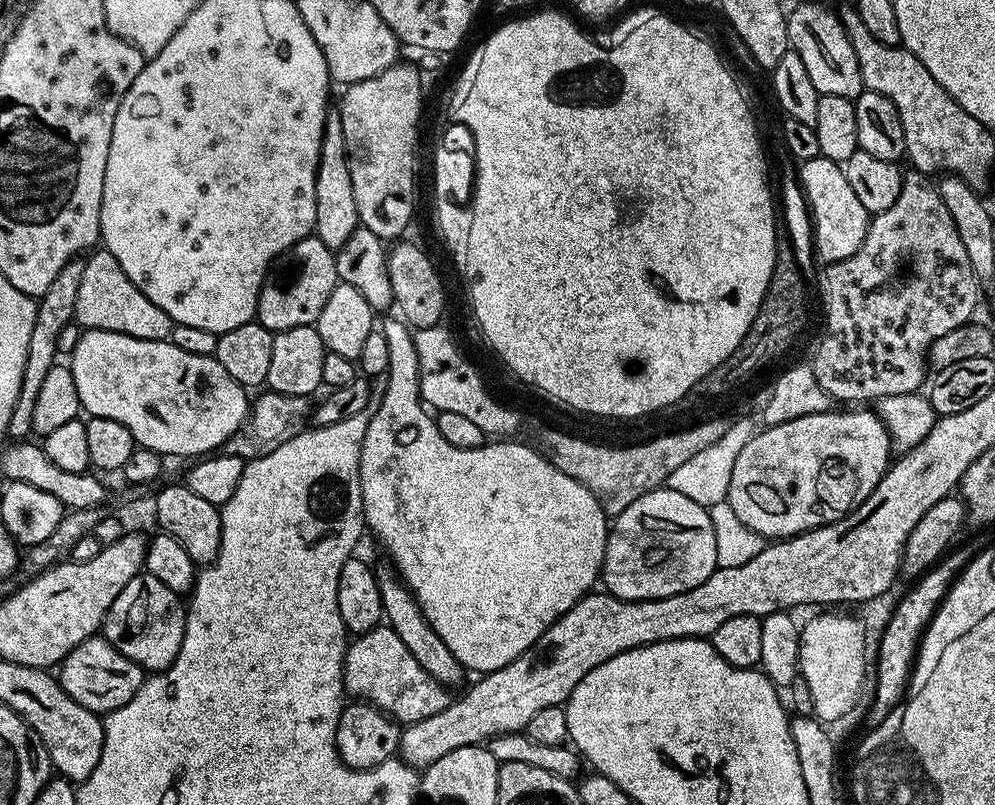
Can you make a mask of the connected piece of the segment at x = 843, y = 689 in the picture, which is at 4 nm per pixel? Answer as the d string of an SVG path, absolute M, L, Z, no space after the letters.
M824 610L821 616L803 621L800 630L800 671L802 684L808 687L812 699L811 711L821 722L840 720L856 704L860 691L864 688L864 628L852 616L843 616L840 610Z

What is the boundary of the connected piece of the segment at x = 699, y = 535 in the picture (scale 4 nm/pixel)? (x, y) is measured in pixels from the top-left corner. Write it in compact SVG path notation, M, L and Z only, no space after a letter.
M661 486L642 494L611 521L602 584L619 600L670 598L670 594L702 586L716 570L714 526L708 508L678 490Z

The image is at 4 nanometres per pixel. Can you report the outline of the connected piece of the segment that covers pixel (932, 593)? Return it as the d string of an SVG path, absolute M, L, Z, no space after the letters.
M964 544L961 548L953 547L943 559L933 564L913 583L916 585L901 598L900 605L893 610L892 617L889 618L888 625L885 626L884 633L880 636L880 661L876 664L876 697L873 698L872 709L868 712L867 727L869 729L880 725L891 708L901 703L900 695L904 692L904 683L910 680L910 673L914 668L912 659L916 656L916 648L918 652L918 645L921 643L928 624L936 615L941 602L956 583L961 572L977 554L978 548L972 544Z

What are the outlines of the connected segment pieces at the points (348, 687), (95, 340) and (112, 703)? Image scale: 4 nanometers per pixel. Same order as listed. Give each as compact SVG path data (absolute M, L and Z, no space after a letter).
M387 626L370 630L366 634L355 637L349 643L348 653L344 655L344 690L349 697L375 704L380 711L385 712L401 726L422 722L422 718L431 718L434 714L446 710L446 706L454 699L449 689L437 682L430 674L426 674L422 666L418 666L414 654L406 650L402 638L398 638L398 634L394 634L394 630Z
M86 328L80 333L77 345L70 355L70 367L74 374L74 387L78 390L80 407L89 417L114 418L122 422L136 440L137 445L159 452L161 457L194 456L223 449L233 434L248 417L249 393L216 361L215 355L199 356L178 350L171 339L143 340L130 334L118 334L110 330Z
M95 634L82 641L65 657L58 670L58 679L64 692L70 694L80 706L104 716L124 706L138 692L144 684L146 672L103 636Z

